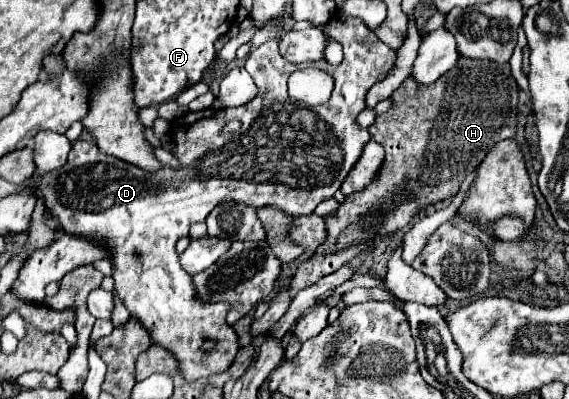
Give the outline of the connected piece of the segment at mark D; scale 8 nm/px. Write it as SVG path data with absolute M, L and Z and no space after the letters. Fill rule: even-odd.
M332 18L326 26L326 32L344 46L344 60L338 66L330 66L326 60L308 64L328 72L334 78L334 92L326 104L304 106L298 102L290 102L286 94L286 80L290 72L302 66L288 64L286 60L282 60L276 40L268 40L260 48L252 50L244 64L248 74L254 78L254 84L258 86L258 94L252 102L228 110L206 108L200 112L186 112L182 118L174 120L176 126L172 126L170 132L174 142L172 156L176 156L180 168L162 164L162 168L148 172L130 162L100 152L96 144L76 140L72 144L68 162L58 170L48 172L42 178L42 184L38 184L38 196L46 198L48 212L54 216L54 220L58 220L58 224L66 232L98 238L106 242L106 246L110 246L116 264L112 278L116 282L120 302L128 308L132 318L140 320L140 324L148 330L154 344L168 350L178 360L180 374L186 382L226 372L234 356L238 354L240 342L236 330L226 322L230 304L212 304L200 300L192 278L184 272L184 268L178 262L178 254L174 250L176 240L188 236L192 222L202 222L216 204L226 200L244 202L254 208L276 206L290 216L312 214L318 202L334 196L334 192L340 188L342 180L350 172L354 160L358 160L362 144L370 140L368 130L362 130L356 124L356 114L366 108L364 96L370 90L370 86L384 80L386 74L394 68L398 50L392 50L390 46L380 42L376 34L360 18ZM232 120L242 122L240 130L224 132L222 128ZM204 342L212 342L214 346L210 350L204 350Z

